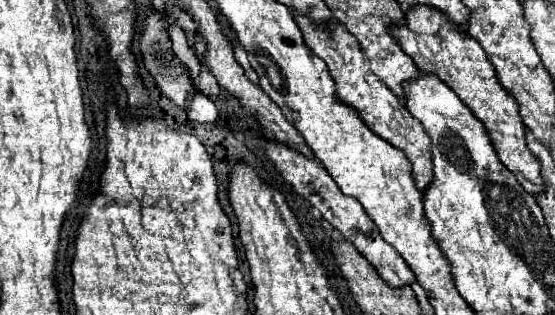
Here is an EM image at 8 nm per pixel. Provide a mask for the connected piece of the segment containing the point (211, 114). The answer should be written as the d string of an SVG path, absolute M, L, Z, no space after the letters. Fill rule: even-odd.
M196 92L194 100L190 100L188 118L196 120L196 122L214 122L218 118L218 108L202 92Z

